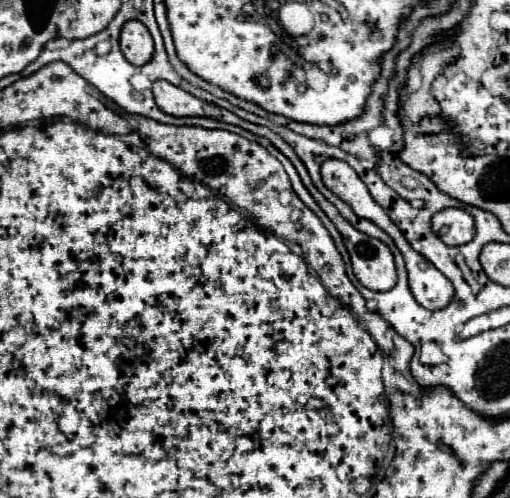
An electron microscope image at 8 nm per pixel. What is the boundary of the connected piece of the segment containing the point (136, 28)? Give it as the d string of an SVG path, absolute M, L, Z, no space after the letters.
M130 19L120 31L120 49L132 65L148 63L154 53L154 41L150 31L140 21Z

